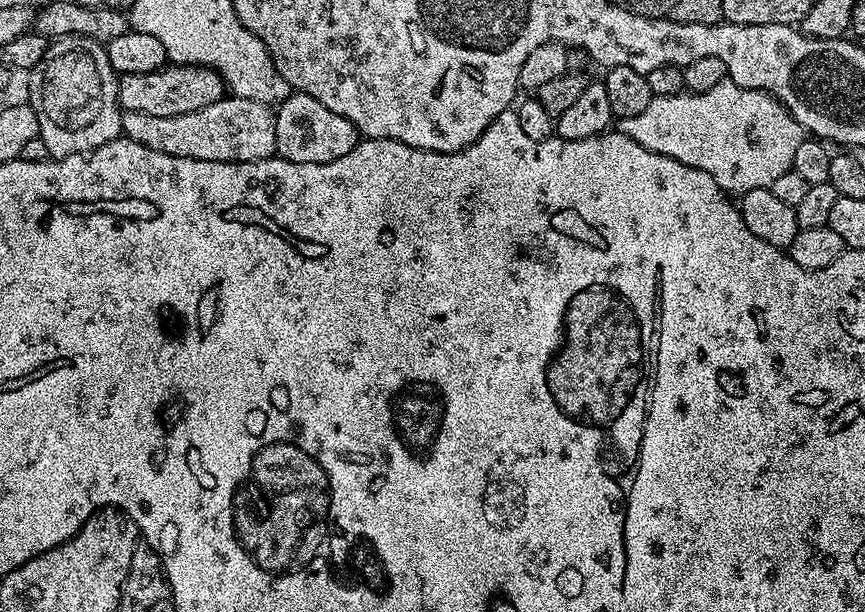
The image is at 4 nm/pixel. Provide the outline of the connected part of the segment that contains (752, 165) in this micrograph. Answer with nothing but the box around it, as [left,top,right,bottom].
[618,78,806,194]

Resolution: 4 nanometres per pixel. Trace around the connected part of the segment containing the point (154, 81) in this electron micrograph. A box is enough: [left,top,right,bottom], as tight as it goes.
[118,64,226,118]

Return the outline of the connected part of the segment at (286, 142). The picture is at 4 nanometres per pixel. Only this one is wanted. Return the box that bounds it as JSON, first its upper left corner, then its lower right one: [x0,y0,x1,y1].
[275,91,362,162]

